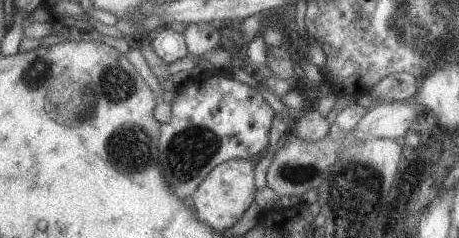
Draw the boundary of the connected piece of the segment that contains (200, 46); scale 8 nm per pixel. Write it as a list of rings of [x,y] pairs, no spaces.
[[[208,22],[188,24],[183,32],[187,52],[196,57],[207,56],[218,48],[221,33],[218,25]]]

